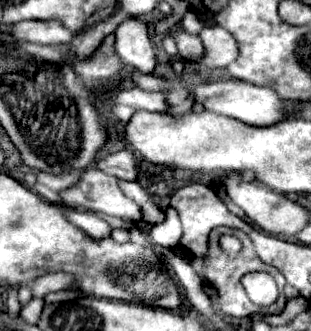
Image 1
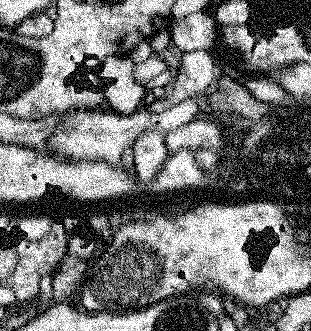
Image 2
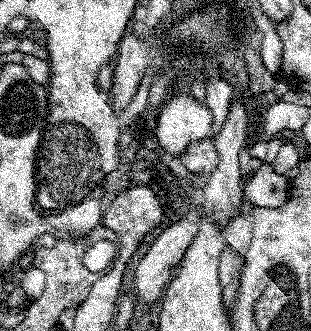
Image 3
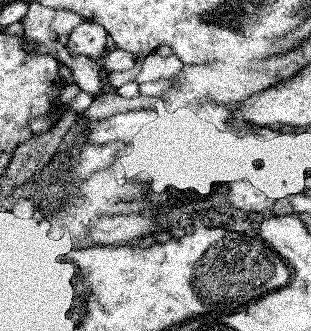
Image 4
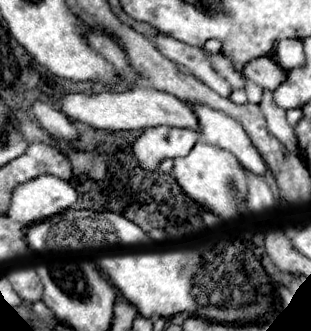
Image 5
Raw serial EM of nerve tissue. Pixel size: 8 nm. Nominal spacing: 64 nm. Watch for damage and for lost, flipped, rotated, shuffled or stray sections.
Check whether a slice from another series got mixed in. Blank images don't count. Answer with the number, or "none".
none

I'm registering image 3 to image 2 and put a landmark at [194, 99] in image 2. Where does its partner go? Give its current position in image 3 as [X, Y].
[252, 119]

